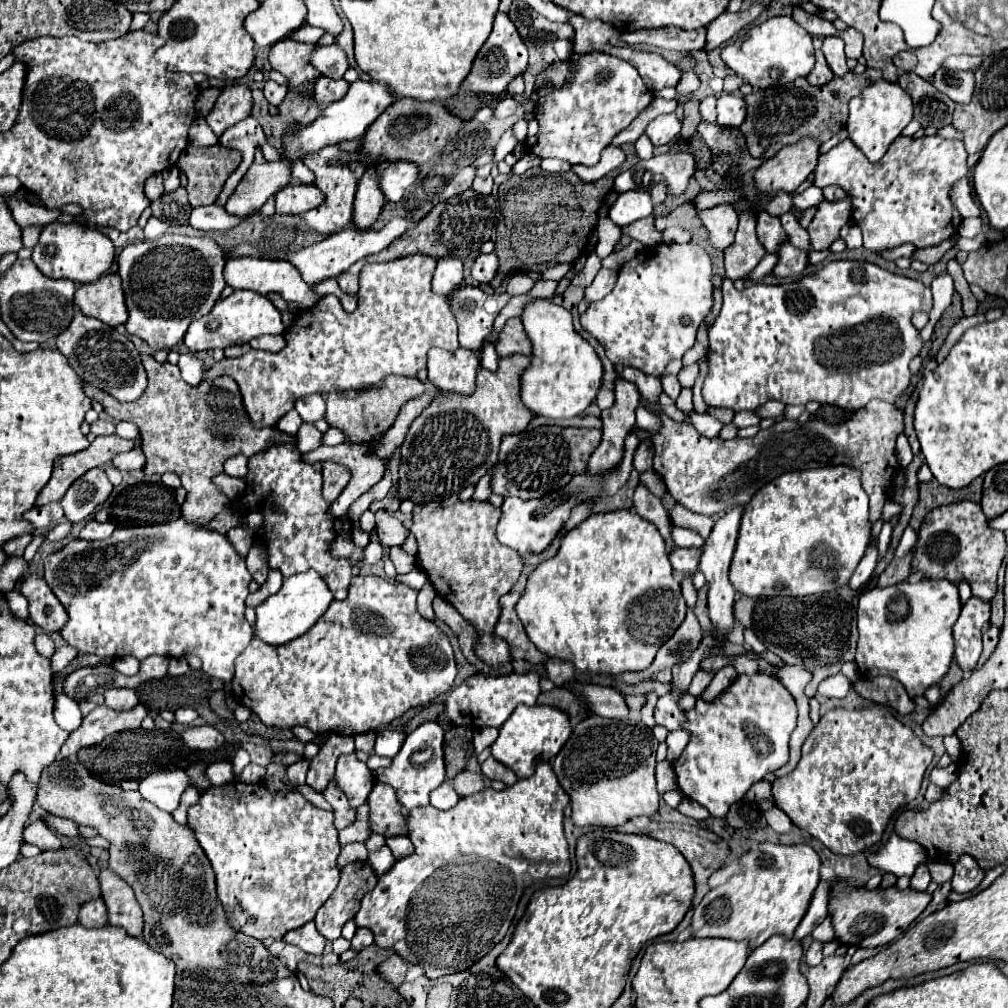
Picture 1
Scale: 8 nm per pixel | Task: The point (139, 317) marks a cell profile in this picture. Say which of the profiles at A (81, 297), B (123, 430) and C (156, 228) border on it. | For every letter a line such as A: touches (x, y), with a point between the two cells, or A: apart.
A: touches (124, 298)
B: apart
C: touches (158, 236)

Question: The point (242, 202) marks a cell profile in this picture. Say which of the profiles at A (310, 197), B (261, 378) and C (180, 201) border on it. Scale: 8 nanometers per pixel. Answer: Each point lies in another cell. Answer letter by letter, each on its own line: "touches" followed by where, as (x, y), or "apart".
A: touches (282, 188)
B: apart
C: apart

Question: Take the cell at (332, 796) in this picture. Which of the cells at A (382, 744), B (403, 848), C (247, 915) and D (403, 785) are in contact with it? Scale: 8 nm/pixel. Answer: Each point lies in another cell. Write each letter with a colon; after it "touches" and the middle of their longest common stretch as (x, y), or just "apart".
A: apart
B: apart
C: touches (333, 823)
D: apart

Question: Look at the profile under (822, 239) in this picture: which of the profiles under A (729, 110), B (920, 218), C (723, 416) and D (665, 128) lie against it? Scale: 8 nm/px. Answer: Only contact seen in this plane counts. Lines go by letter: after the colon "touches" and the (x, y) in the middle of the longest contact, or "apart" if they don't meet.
A: apart
B: touches (850, 206)
C: apart
D: apart

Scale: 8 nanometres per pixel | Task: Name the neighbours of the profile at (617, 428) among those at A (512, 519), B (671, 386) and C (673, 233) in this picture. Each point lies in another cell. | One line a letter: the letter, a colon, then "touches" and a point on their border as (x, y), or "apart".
A: touches (605, 471)
B: apart
C: apart

